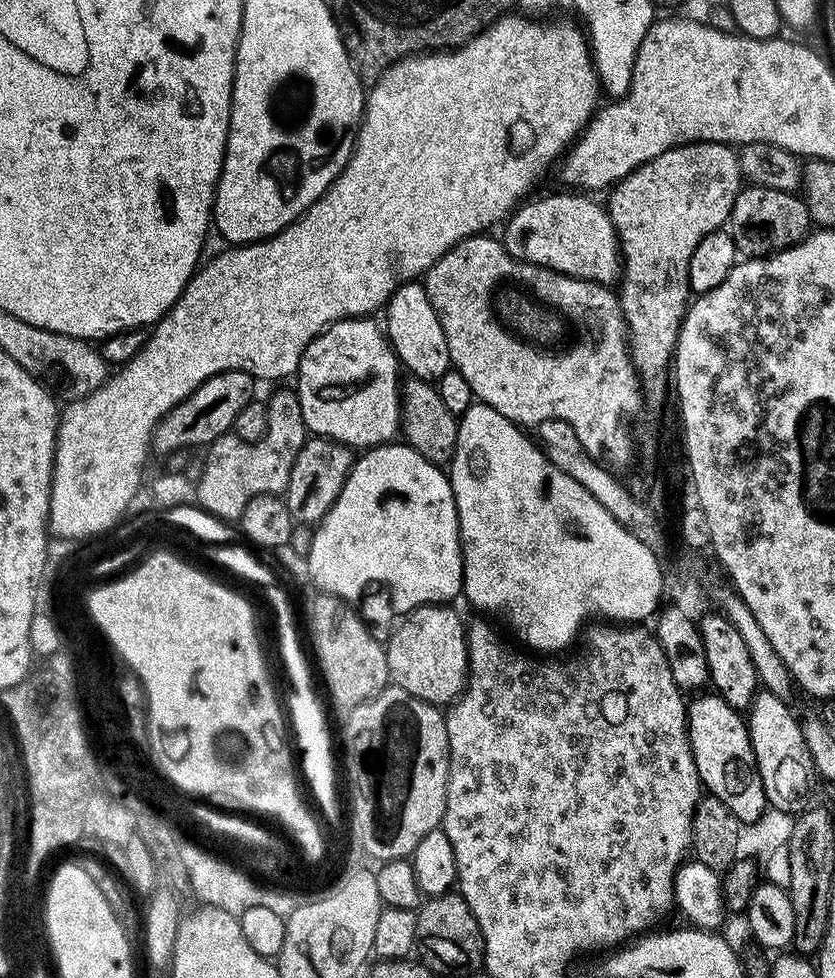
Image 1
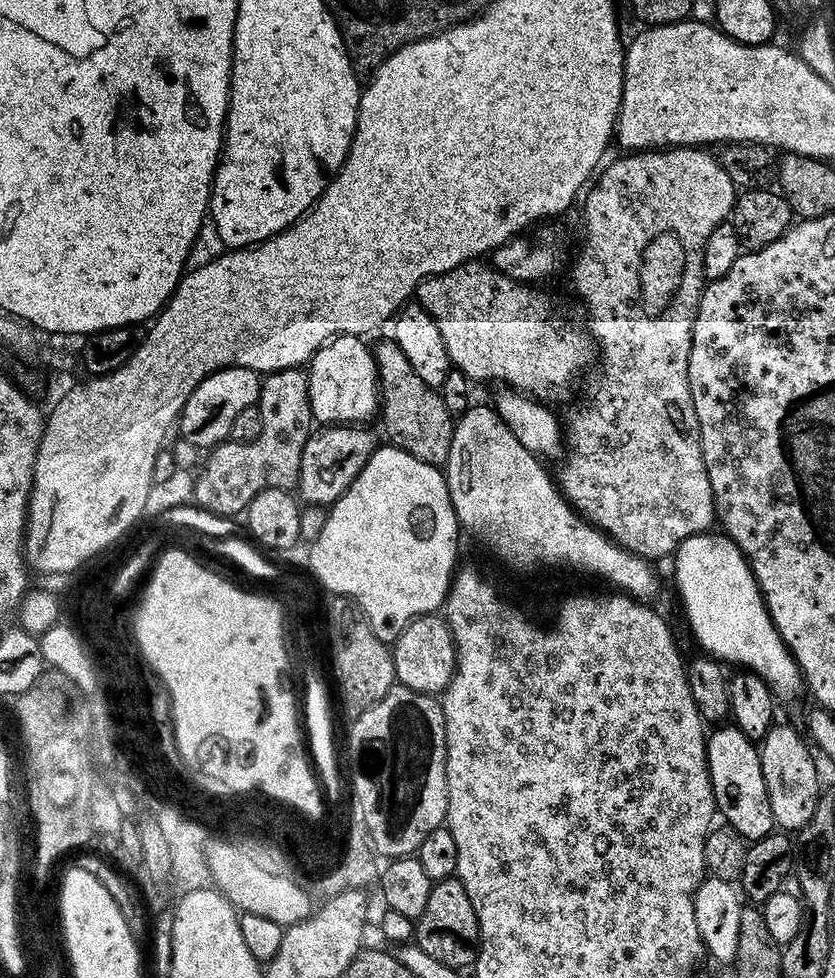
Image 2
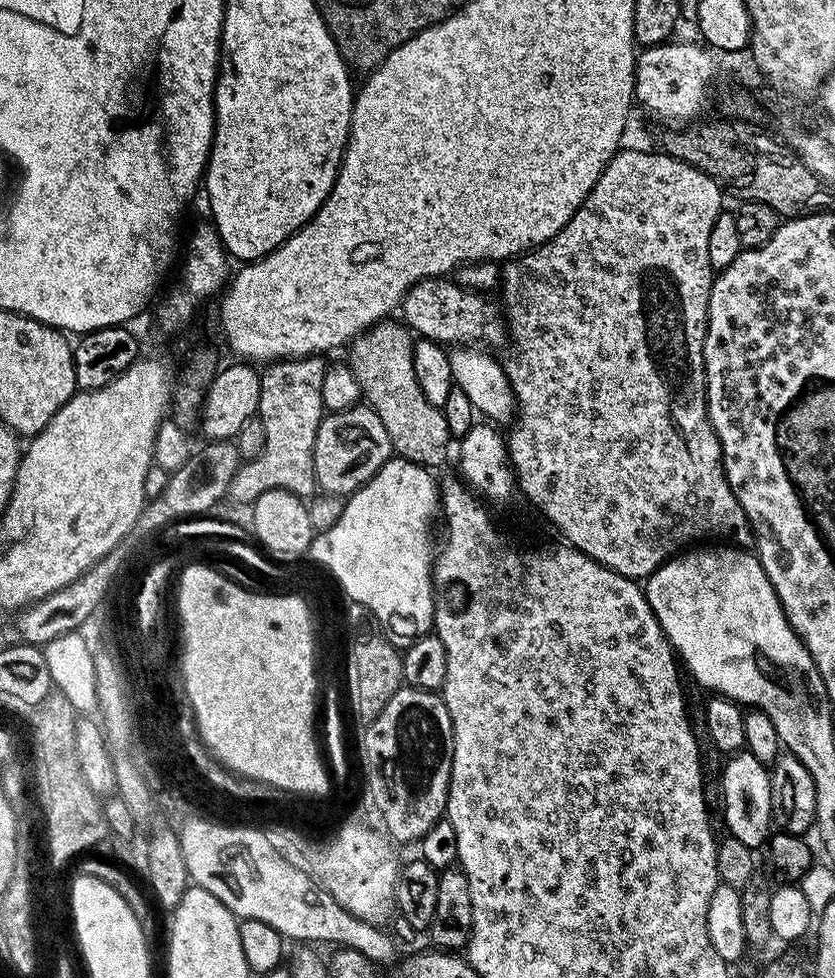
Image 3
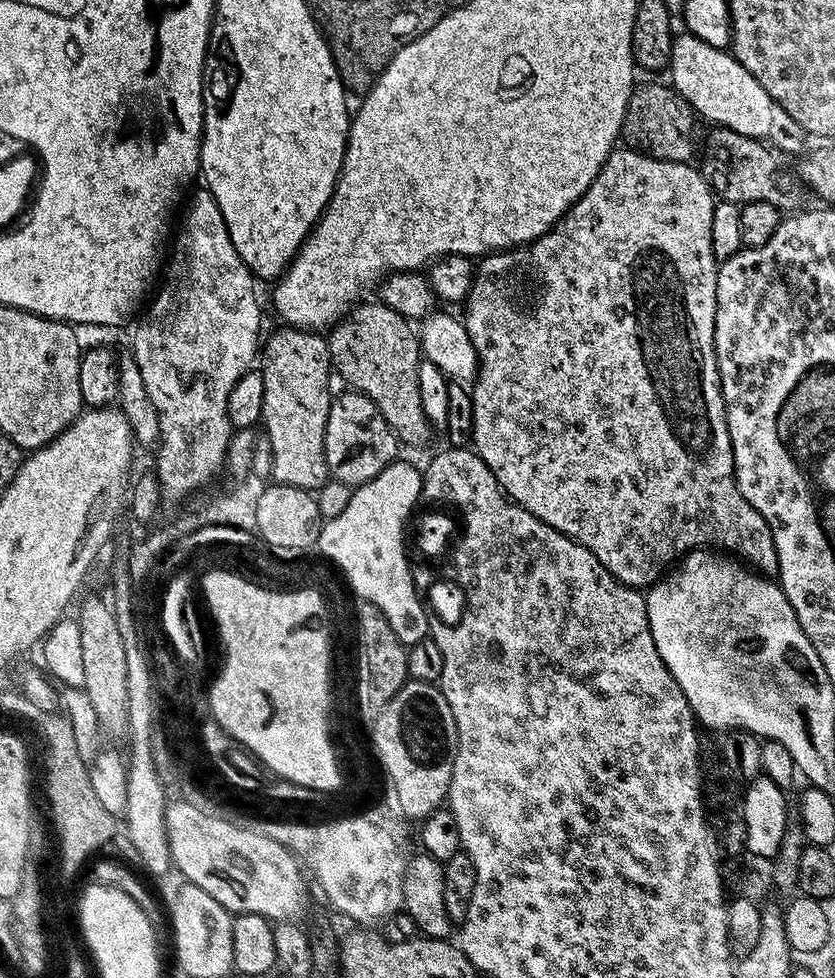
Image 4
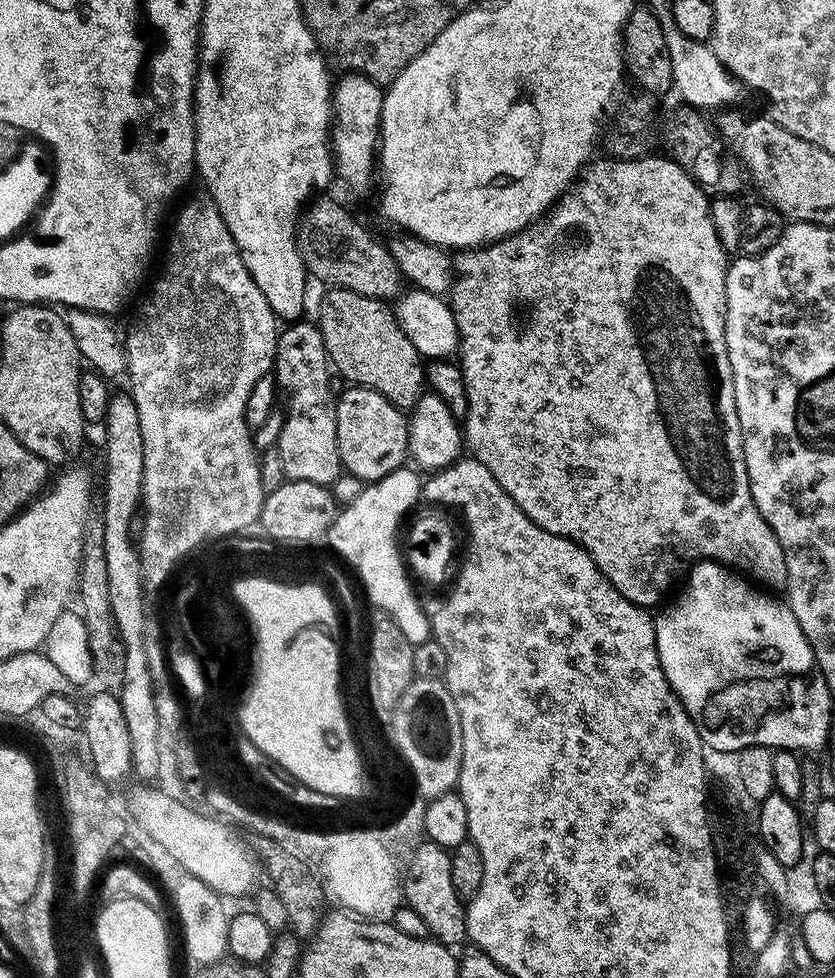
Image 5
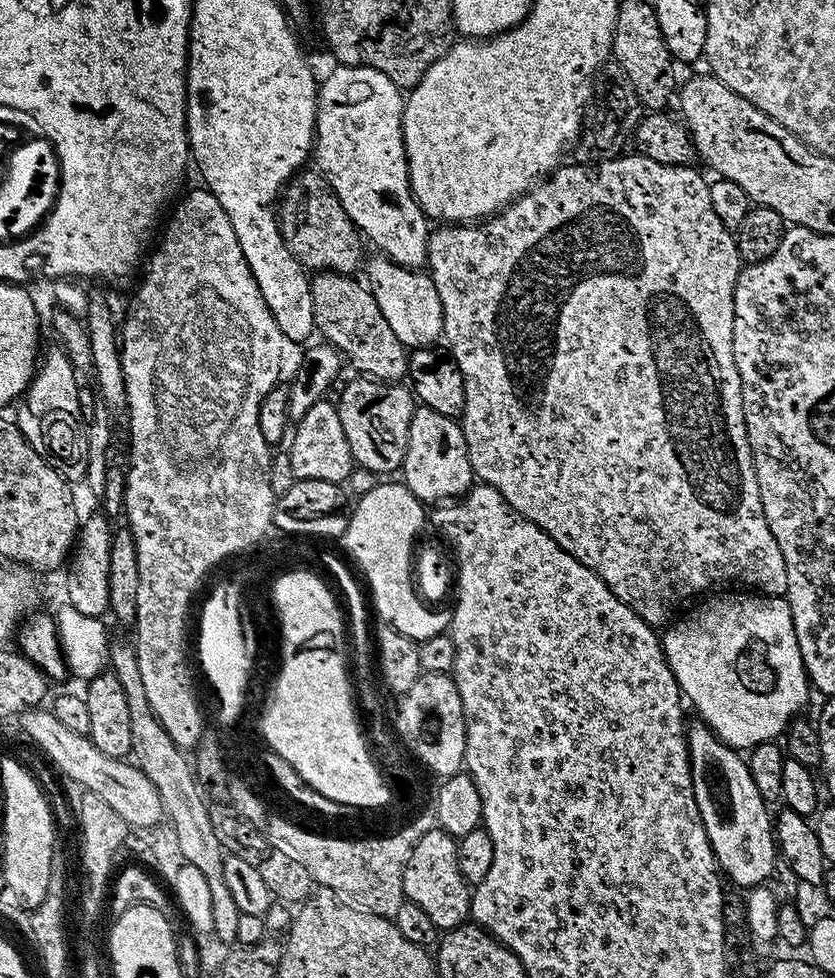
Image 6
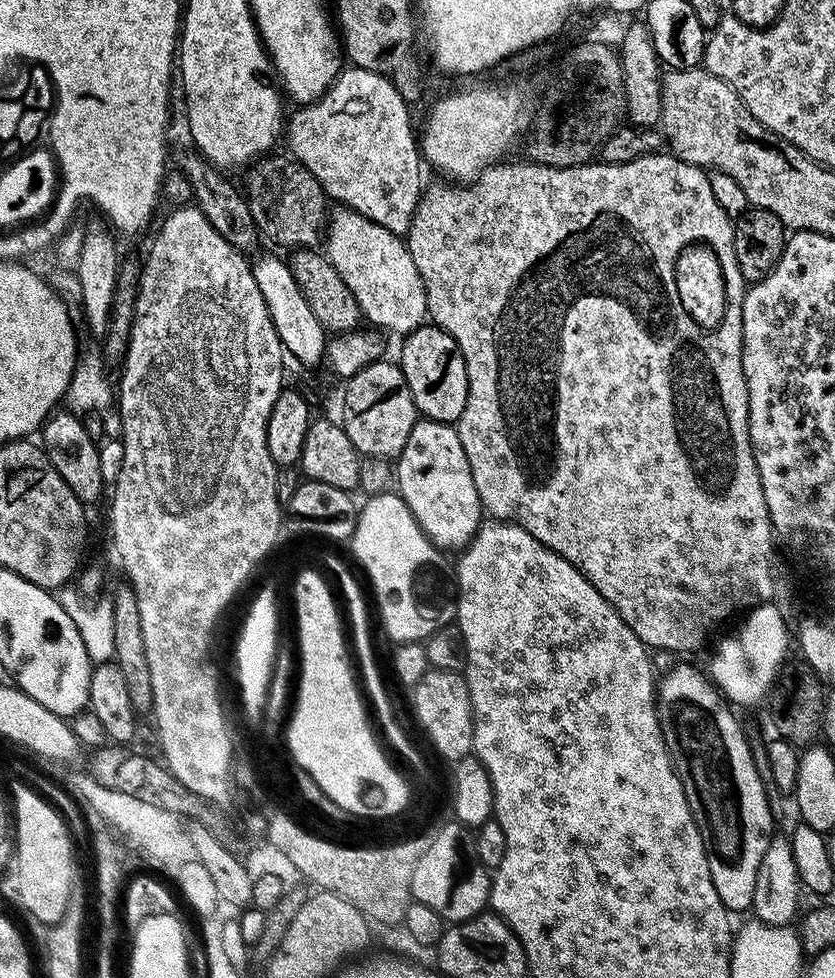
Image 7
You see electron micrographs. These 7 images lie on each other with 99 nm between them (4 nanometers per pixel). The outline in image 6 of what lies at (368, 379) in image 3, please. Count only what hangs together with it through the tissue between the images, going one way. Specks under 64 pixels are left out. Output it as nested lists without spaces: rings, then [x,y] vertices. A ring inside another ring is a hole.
[[[316,272],[309,279],[310,298],[314,302],[315,331],[321,332],[323,339],[340,352],[348,364],[357,368],[357,373],[365,377],[385,382],[400,382],[408,375],[408,357],[402,342],[398,342],[398,334],[390,330],[390,322],[382,318],[382,310],[378,310],[378,302],[374,302],[374,294],[367,283],[356,281],[357,277],[343,272]]]

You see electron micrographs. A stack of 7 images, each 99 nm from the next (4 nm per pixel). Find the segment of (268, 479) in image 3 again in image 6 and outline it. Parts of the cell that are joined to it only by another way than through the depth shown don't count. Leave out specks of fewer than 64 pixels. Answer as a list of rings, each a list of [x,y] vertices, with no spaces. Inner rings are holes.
[[[323,398],[314,403],[314,406],[306,411],[306,416],[294,424],[286,451],[297,480],[318,478],[318,482],[344,484],[353,470],[352,451],[350,442],[346,442],[346,434],[342,431],[339,407],[333,401],[331,404],[329,400]]]

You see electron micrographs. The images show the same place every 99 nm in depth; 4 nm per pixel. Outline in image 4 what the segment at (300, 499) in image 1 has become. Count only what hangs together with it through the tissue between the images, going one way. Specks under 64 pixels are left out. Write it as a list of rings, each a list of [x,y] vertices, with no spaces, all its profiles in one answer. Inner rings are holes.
[[[346,390],[341,396],[333,399],[330,414],[326,418],[326,466],[331,479],[359,486],[374,479],[387,464],[397,459],[398,441],[386,426],[386,418],[378,414],[378,406],[370,402],[361,392]]]

